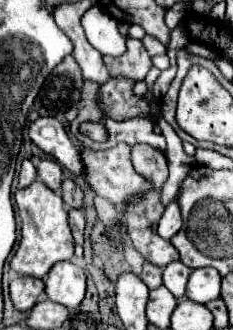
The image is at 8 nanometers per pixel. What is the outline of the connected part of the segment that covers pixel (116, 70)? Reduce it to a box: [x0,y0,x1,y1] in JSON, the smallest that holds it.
[104,39,152,81]

